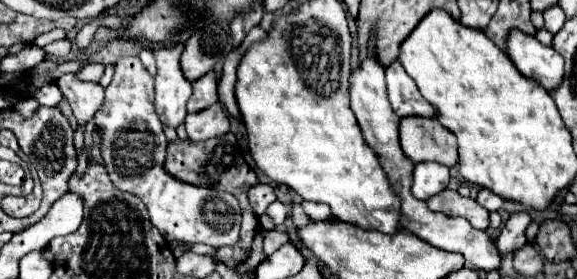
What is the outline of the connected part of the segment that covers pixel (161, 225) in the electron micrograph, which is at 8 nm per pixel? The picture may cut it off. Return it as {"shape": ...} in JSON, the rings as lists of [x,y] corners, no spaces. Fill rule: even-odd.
{"shape":[[[123,57],[115,63],[115,75],[111,85],[105,89],[105,103],[95,115],[95,125],[103,131],[101,155],[117,189],[137,195],[149,209],[153,225],[169,241],[205,243],[213,247],[237,245],[241,209],[231,193],[215,191],[209,187],[195,187],[171,179],[163,169],[167,139],[163,125],[155,111],[155,87],[153,77],[147,73],[139,57]]]}

